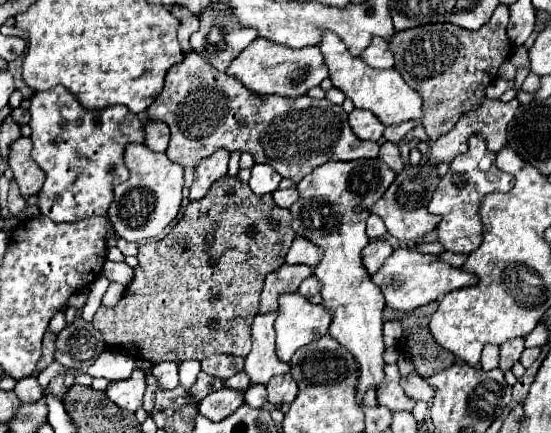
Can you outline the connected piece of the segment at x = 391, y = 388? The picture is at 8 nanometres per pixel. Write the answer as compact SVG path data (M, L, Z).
M392 364L392 366L386 366L384 368L386 372L386 378L384 378L384 384L378 392L378 402L386 408L390 408L392 412L398 412L398 410L412 410L414 408L414 400L408 398L404 394L404 390L400 388L400 372L398 368Z

